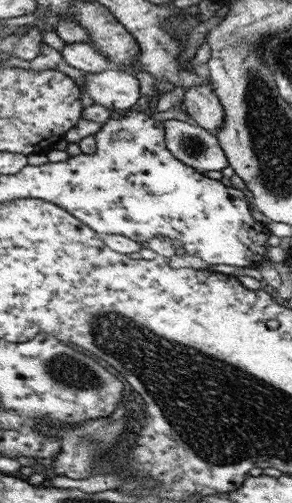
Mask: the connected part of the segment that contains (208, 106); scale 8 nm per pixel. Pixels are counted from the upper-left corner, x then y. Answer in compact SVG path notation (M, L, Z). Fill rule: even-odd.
M210 83L193 85L185 89L183 95L182 103L186 107L186 113L195 121L195 125L215 133L223 123L223 108Z

